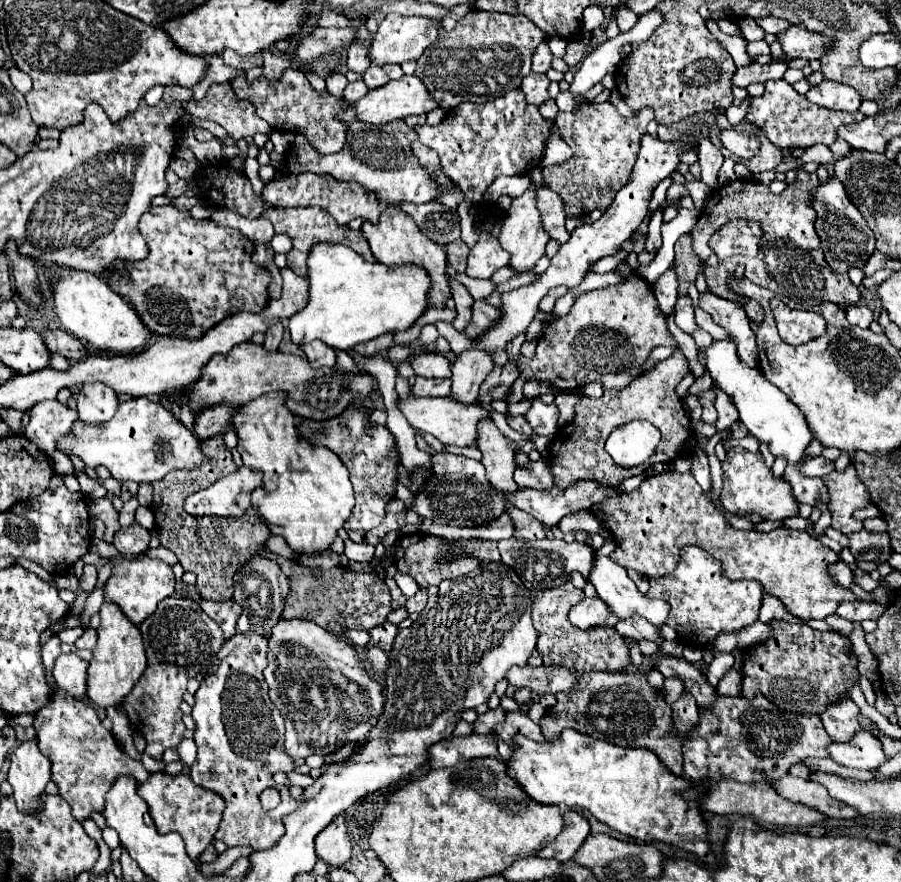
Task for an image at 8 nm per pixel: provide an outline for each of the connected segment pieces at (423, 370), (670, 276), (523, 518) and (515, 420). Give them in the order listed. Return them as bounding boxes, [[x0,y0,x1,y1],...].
[[412,353,450,377],[652,263,678,315],[508,507,546,539],[508,415,532,435]]

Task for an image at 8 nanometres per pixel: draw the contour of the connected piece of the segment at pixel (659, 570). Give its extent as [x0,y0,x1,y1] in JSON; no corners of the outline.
[590,471,860,620]

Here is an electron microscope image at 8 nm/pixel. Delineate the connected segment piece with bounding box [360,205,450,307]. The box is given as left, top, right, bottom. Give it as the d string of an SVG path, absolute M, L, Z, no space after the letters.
M388 205L382 215L380 215L380 221L376 225L364 221L362 223L362 229L364 237L368 239L370 243L370 249L374 253L374 257L380 261L380 263L386 263L390 267L396 267L396 265L404 265L404 263L418 263L420 267L426 267L430 277L432 277L432 291L428 295L430 299L430 307L444 307L446 305L446 299L450 297L450 281L448 281L448 275L446 275L446 251L432 243L418 227L416 223L412 223L412 219L408 219L408 215L404 215L404 211L400 211L400 207L394 207L394 205Z

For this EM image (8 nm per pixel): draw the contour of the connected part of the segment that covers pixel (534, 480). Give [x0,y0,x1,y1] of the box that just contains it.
[514,458,554,490]

